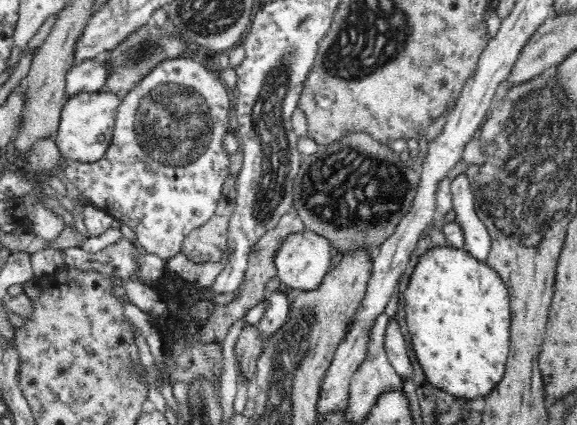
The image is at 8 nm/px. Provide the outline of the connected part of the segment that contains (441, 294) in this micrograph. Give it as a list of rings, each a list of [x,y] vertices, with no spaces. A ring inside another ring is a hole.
[[[437,246],[419,257],[404,292],[404,309],[415,357],[426,380],[437,390],[479,405],[483,397],[499,385],[510,348],[511,297],[508,292],[497,272],[486,262],[475,260],[463,248]]]

